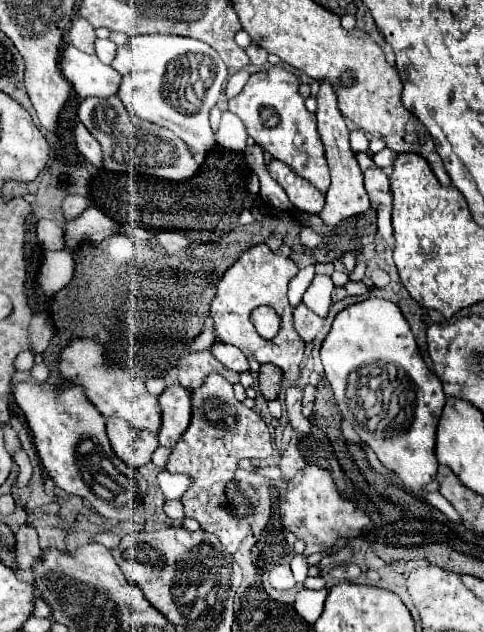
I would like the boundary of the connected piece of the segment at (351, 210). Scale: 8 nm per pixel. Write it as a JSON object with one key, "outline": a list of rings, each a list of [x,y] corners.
{"outline":[[[327,80],[321,82],[319,94],[317,94],[317,128],[321,134],[323,146],[327,148],[325,154],[327,154],[327,162],[329,162],[329,170],[331,170],[331,186],[327,190],[327,202],[319,216],[327,226],[335,226],[339,220],[367,212],[371,204],[369,204],[369,196],[363,188],[363,176],[361,176],[361,168],[357,164],[355,152],[349,146],[349,130],[337,108],[337,98],[335,98],[333,86]]]}

